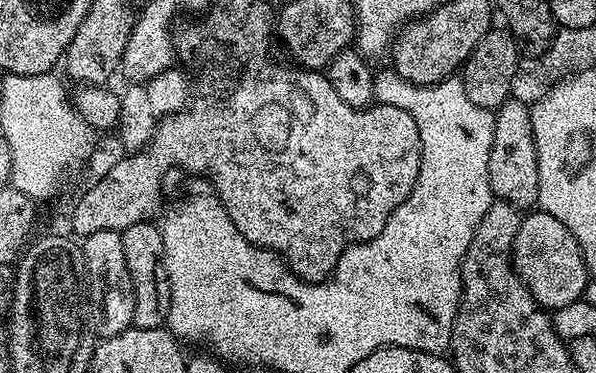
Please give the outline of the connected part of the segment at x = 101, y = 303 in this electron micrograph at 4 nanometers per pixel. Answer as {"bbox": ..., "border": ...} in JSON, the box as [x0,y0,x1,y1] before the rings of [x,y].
{"bbox":[80,230,134,338],"border":[[[96,230],[96,234],[88,234],[81,241],[80,247],[86,263],[86,279],[88,281],[88,300],[98,307],[102,315],[102,325],[97,335],[105,338],[120,334],[134,323],[134,291],[132,290],[132,274],[128,274],[128,261],[124,258],[124,242],[120,232],[112,230]]]}

